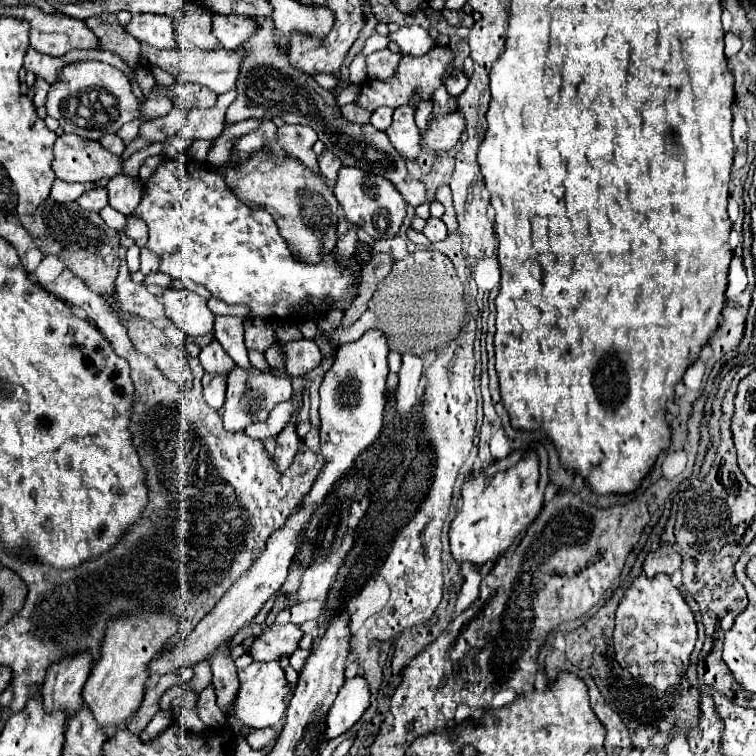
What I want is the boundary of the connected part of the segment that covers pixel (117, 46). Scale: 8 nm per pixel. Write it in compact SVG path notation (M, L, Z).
M115 14L91 16L85 20L85 24L93 32L97 32L103 50L117 52L131 68L137 68L137 56L141 52L141 44L127 30L123 30Z

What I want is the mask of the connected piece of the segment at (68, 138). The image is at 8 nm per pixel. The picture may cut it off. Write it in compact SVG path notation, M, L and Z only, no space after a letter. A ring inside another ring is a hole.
M61 134L55 142L53 172L65 182L95 182L121 174L119 156L105 150L99 140L87 140L77 134Z

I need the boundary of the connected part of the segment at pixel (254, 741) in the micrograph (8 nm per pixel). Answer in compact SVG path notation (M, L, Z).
M265 728L265 730L251 730L247 734L247 742L251 748L267 748L271 740L277 738L277 732L273 728Z

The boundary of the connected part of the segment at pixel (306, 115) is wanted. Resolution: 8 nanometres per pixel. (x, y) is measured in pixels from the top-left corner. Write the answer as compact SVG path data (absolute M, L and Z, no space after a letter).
M257 20L261 24L261 32L253 36L253 40L245 42L245 50L249 56L245 56L245 64L241 66L241 76L237 80L237 100L227 108L227 122L239 122L247 118L263 118L265 114L271 114L273 118L281 118L287 124L307 124L311 126L319 140L325 144L329 152L333 152L345 166L355 166L365 172L373 172L379 176L385 176L395 184L403 200L417 208L427 202L427 188L423 182L409 176L405 168L405 160L397 150L391 146L385 132L373 128L371 124L353 124L343 118L337 100L331 90L321 88L315 80L311 80L309 74L297 72L289 64L287 52L279 50L275 44L275 32L273 24L269 20Z

